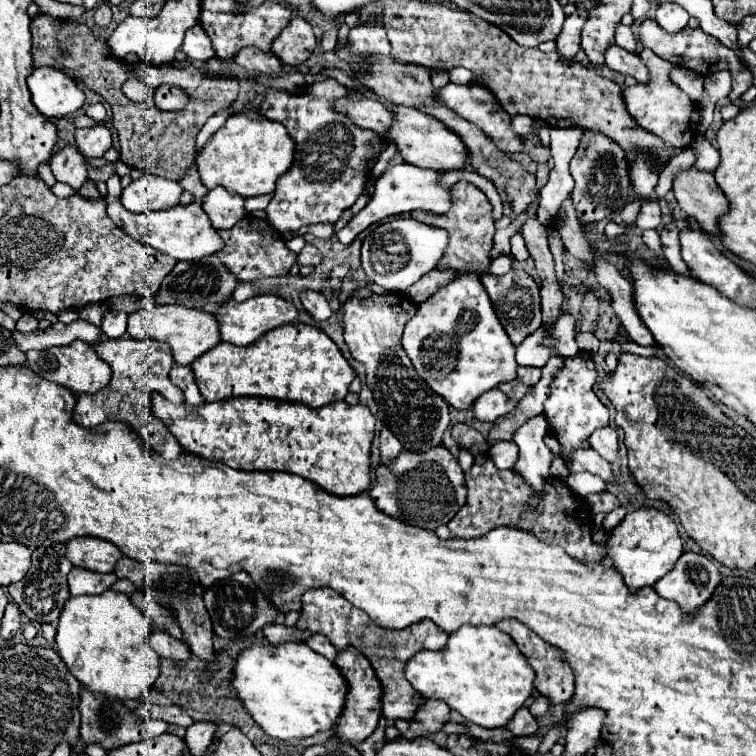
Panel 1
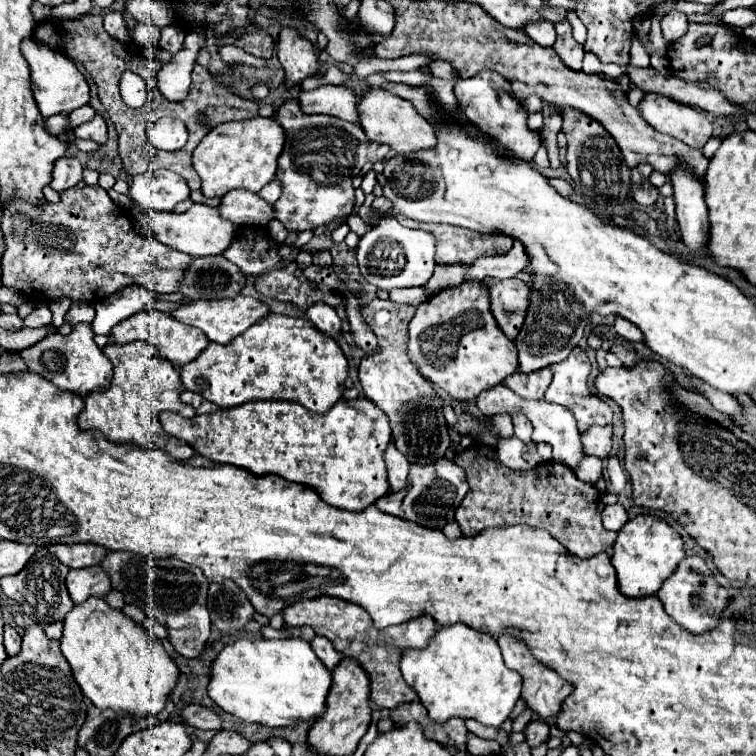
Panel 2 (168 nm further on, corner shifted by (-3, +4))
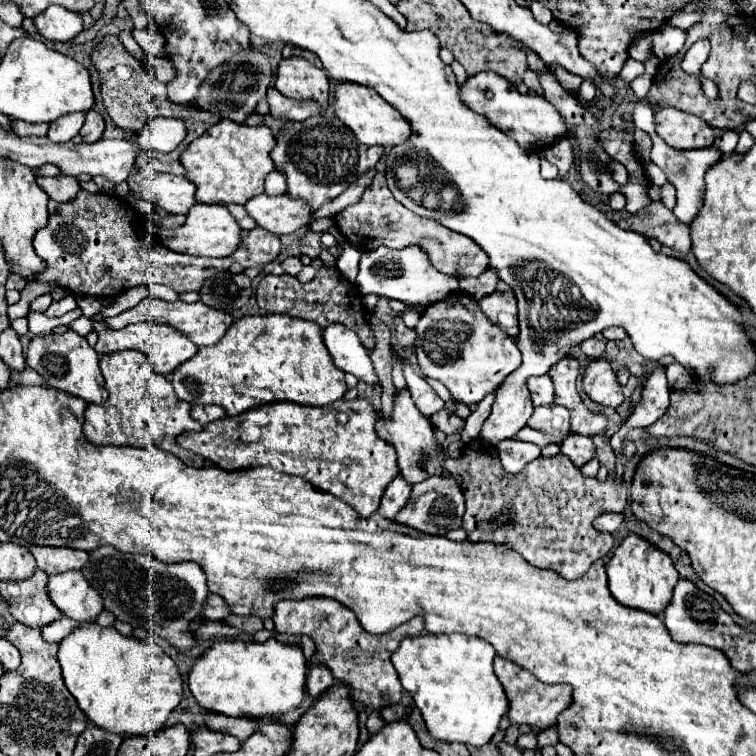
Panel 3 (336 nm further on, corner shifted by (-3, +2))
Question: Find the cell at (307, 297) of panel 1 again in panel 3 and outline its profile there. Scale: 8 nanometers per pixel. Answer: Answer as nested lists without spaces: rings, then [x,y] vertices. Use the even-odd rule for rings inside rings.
[[[343,325],[327,327],[323,331],[323,339],[337,369],[341,369],[343,373],[355,375],[363,383],[379,385],[379,377],[373,369],[369,353],[351,329]]]

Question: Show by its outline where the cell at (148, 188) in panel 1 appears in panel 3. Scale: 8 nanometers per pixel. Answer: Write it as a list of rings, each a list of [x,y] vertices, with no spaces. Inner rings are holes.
[[[161,173],[155,179],[145,179],[141,187],[141,197],[167,213],[187,213],[195,205],[195,185],[185,177]]]

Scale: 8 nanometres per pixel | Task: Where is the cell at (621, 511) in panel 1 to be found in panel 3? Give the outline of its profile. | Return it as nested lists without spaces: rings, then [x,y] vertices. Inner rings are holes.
[[[603,513],[599,515],[595,521],[593,521],[593,527],[597,531],[607,531],[607,533],[613,533],[623,521],[623,515],[621,513]]]

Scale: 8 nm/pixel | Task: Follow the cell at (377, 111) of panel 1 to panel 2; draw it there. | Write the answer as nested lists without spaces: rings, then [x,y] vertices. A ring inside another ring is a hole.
[[[323,85],[313,91],[301,91],[299,103],[303,113],[333,115],[351,123],[359,123],[359,103],[353,89],[345,85]]]

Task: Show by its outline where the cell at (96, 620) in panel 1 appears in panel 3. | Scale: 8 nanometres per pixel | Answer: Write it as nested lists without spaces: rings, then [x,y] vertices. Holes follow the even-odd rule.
[[[83,623],[59,643],[59,665],[69,693],[77,699],[87,721],[109,733],[125,737],[157,735],[183,697],[177,665],[161,647],[121,635],[115,627]]]

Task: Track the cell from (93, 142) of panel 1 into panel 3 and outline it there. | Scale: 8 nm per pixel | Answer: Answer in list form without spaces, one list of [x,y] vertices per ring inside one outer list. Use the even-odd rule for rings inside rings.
[[[91,109],[91,111],[87,111],[85,113],[85,125],[81,127],[81,137],[83,137],[83,141],[99,141],[101,137],[103,137],[103,131],[105,131],[105,121],[103,121],[103,117],[95,111],[95,109]]]

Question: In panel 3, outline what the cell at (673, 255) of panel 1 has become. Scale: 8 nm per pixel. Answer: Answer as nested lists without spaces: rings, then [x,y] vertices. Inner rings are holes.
[[[665,183],[661,187],[661,203],[667,207],[667,209],[673,209],[675,205],[675,187],[671,183]]]

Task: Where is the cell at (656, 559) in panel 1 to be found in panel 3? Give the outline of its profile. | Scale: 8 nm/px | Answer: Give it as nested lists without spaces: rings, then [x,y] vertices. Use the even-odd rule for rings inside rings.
[[[629,535],[623,539],[623,543],[617,547],[617,551],[607,563],[607,575],[609,591],[621,605],[641,609],[651,615],[659,615],[671,603],[673,587],[679,581],[679,573],[673,567],[671,557],[637,535]]]

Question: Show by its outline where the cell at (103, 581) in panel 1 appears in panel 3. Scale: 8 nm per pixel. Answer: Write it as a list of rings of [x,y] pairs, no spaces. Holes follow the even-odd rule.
[[[81,571],[51,575],[47,593],[63,615],[79,623],[93,621],[103,611],[103,599],[99,599],[99,593],[83,579]]]

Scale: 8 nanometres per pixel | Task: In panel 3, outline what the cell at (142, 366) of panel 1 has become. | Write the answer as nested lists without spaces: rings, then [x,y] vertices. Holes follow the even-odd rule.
[[[121,351],[101,357],[101,373],[105,377],[105,387],[109,399],[101,405],[89,405],[85,411],[83,433],[93,445],[131,445],[145,447],[155,445],[167,453],[173,453],[183,463],[191,467],[203,467],[205,459],[197,457],[191,451],[181,449],[175,439],[185,431],[201,431],[203,425],[191,419],[191,405],[177,399],[171,381],[163,375],[157,375],[151,367],[151,361],[143,351]]]

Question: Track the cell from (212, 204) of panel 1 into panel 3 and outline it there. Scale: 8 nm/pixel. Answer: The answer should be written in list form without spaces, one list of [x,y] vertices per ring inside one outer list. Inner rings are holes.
[[[265,193],[257,195],[245,203],[245,209],[259,227],[275,235],[299,231],[313,221],[313,209],[303,199],[291,199],[287,193],[275,197]]]

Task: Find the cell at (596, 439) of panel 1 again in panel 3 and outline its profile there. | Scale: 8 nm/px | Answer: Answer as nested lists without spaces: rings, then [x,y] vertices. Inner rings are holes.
[[[569,435],[563,443],[561,443],[561,453],[565,457],[571,459],[571,463],[575,467],[583,467],[591,457],[595,457],[595,445],[593,445],[593,439],[591,437],[585,437],[585,435]]]

